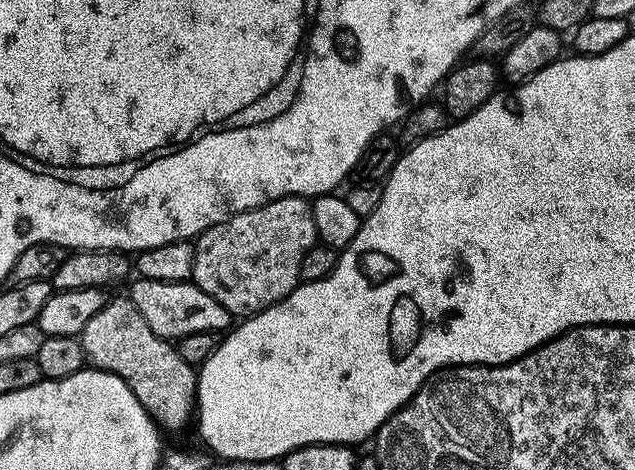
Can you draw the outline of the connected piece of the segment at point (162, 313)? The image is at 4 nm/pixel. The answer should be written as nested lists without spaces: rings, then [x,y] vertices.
[[[137,279],[131,283],[128,293],[132,304],[145,318],[150,330],[169,342],[178,342],[190,334],[227,331],[232,324],[229,312],[214,298],[189,282],[168,284]]]

